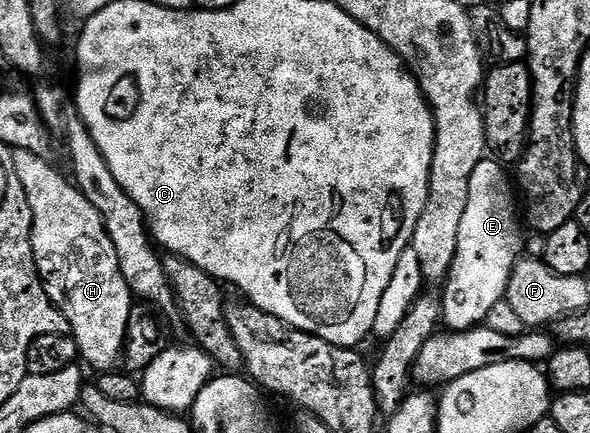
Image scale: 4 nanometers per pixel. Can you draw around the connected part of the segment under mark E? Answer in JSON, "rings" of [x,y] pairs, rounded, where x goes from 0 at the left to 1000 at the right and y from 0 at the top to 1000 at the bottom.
{"rings":[[[824,360],[812,379],[805,379],[805,397],[798,397],[798,416],[792,425],[792,480],[785,487],[785,508],[778,517],[778,573],[761,621],[761,640],[751,654],[754,679],[746,681],[753,751],[768,767],[795,762],[800,753],[820,746],[825,721],[832,721],[832,711],[839,711],[839,702],[846,702],[856,688],[856,667],[863,661],[866,628],[886,587],[880,457],[873,446],[864,395],[861,402],[856,393],[861,390],[841,365]]]}

